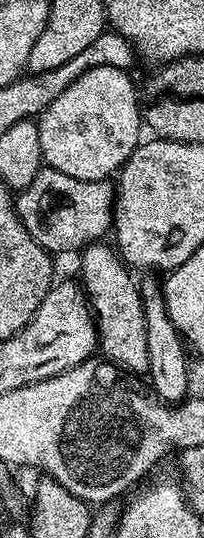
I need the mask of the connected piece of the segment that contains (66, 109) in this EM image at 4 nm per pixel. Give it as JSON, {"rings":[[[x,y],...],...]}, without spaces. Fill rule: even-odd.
{"rings":[[[95,66],[85,73],[80,74],[79,78],[75,79],[75,82],[71,82],[71,84],[47,106],[36,121],[36,126],[39,130],[41,159],[48,167],[59,170],[63,174],[71,174],[71,178],[83,178],[84,180],[109,180],[114,173],[125,167],[126,162],[129,161],[129,156],[137,149],[138,144],[142,143],[143,140],[143,135],[141,136],[141,128],[143,132],[143,104],[139,99],[138,85],[137,88],[133,85],[133,80],[129,75],[130,73],[123,68],[116,68],[115,66]]]}

